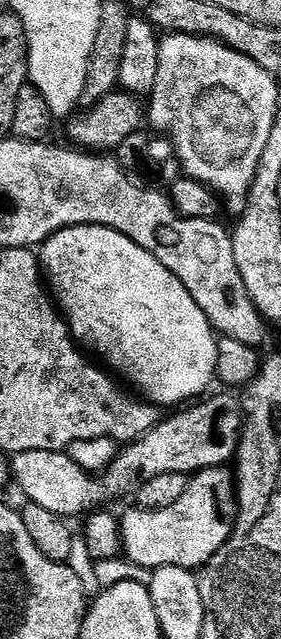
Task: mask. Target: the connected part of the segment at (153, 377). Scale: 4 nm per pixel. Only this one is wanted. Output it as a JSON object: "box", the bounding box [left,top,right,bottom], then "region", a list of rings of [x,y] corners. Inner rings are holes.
{"box":[41,227,219,409],"region":[[[67,227],[42,244],[41,267],[50,294],[67,320],[71,338],[80,348],[96,351],[102,362],[120,380],[128,379],[146,402],[160,409],[175,409],[198,400],[202,391],[216,382],[219,339],[215,328],[201,313],[201,305],[189,297],[189,289],[129,237],[108,227]]]}

